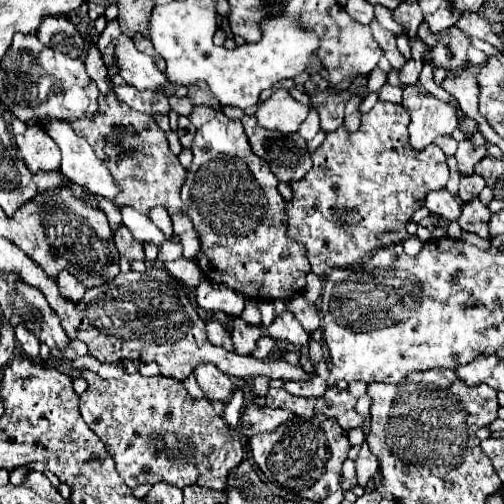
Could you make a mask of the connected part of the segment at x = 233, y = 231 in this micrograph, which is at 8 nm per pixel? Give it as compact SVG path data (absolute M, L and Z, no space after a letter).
M206 105L194 107L188 119L196 127L196 135L190 147L194 161L188 169L186 183L182 187L182 201L184 211L186 215L190 215L202 245L194 261L208 279L222 283L252 301L288 301L298 293L304 293L306 273L310 271L306 249L286 237L286 211L282 211L284 199L276 191L278 179L270 171L270 165L250 151L248 137L240 119L230 119L222 111L216 111Z

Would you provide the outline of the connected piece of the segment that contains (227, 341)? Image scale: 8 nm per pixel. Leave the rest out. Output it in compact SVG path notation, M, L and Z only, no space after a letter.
M208 319L208 321L206 321L206 335L208 335L208 341L210 341L210 343L234 351L234 349L232 349L230 333L226 331L226 327L224 327L222 323L218 323L218 321L214 321L214 319Z

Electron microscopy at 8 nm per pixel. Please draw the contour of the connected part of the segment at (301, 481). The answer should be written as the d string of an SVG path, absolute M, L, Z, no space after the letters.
M316 413L312 419L304 417L288 419L270 433L250 437L248 447L266 479L314 503L320 503L328 495L338 491L342 463L348 459L350 451L346 431L338 427L336 419L330 419L324 413Z

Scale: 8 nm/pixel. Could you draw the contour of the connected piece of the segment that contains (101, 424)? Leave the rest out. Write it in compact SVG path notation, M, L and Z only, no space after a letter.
M82 371L88 381L88 389L80 395L80 413L96 437L106 445L108 453L116 461L116 471L128 487L138 487L142 483L166 481L176 487L202 485L212 489L222 489L226 485L226 475L244 457L244 445L236 429L232 429L222 417L212 409L206 399L192 399L178 379L172 377L142 377L140 373L124 375L122 379L102 381L92 371Z

